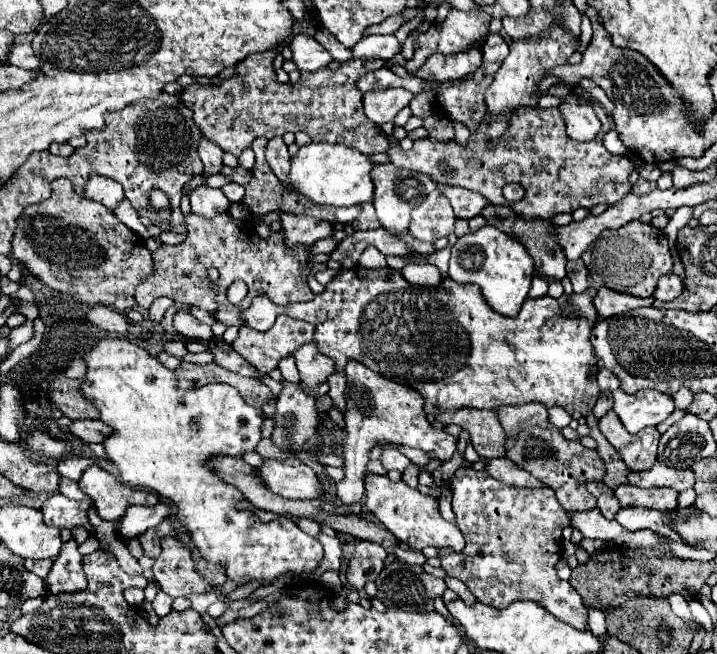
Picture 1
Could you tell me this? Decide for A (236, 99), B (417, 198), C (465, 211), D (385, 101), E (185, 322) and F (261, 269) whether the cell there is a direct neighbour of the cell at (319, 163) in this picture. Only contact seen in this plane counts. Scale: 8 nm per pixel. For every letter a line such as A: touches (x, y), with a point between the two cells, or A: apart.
A: touches (342, 143)
B: touches (372, 182)
C: apart
D: apart
E: apart
F: apart

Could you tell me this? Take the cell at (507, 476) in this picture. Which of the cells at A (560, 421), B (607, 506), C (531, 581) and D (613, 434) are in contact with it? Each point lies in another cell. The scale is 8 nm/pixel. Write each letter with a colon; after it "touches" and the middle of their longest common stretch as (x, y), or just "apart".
A: apart
B: apart
C: touches (509, 484)
D: apart

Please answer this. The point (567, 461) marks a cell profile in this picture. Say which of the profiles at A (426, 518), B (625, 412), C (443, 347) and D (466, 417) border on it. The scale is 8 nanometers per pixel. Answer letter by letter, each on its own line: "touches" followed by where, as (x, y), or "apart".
A: apart
B: apart
C: touches (523, 404)
D: touches (503, 431)

